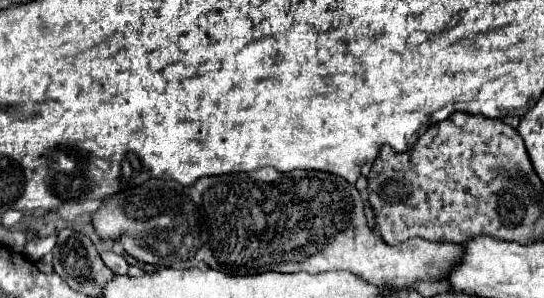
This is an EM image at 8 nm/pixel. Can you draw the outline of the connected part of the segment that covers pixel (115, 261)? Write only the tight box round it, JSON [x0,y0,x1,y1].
[102,251,128,275]

